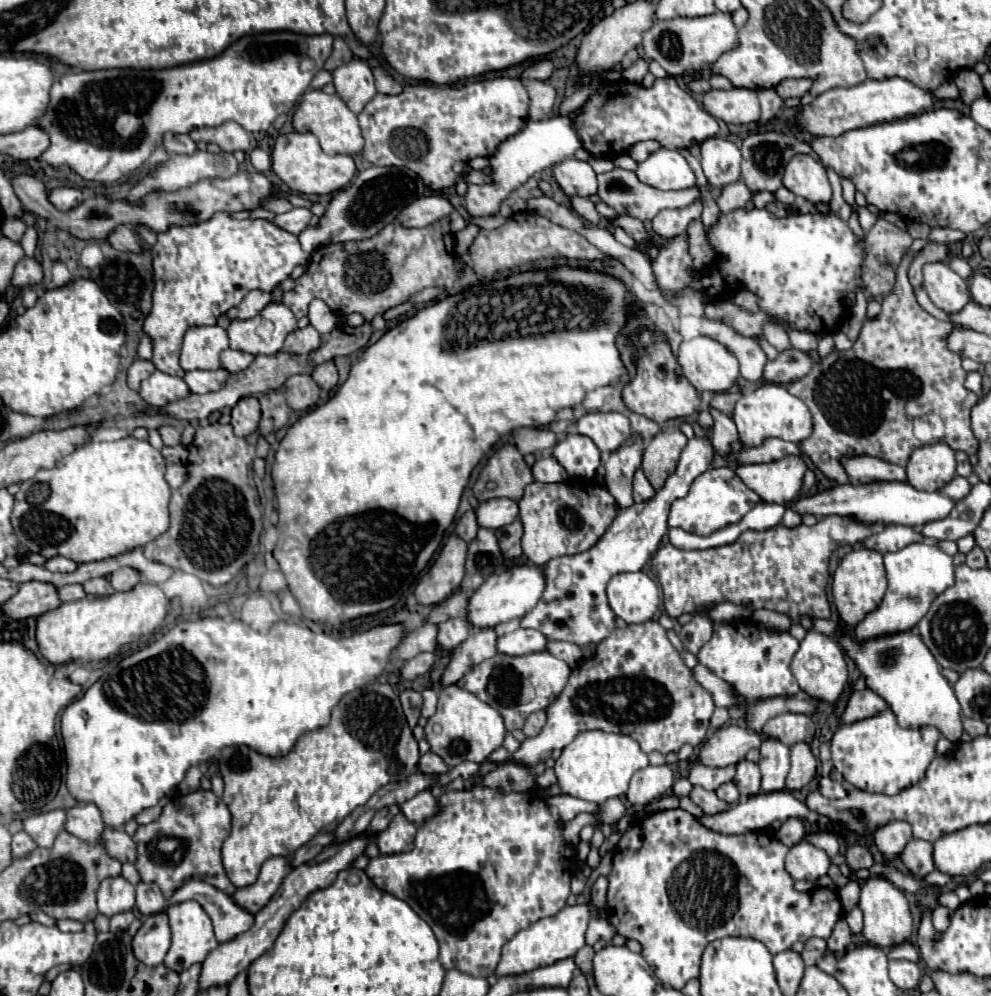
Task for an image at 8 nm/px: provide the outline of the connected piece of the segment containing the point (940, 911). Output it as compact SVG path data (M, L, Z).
M937 906L933 910L933 926L937 930L937 934L943 934L949 926L949 916L951 916L951 910L945 908L945 906Z

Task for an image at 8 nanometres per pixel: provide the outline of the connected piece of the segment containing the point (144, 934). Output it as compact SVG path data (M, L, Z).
M167 912L149 916L133 938L133 952L143 964L155 966L161 964L171 946L171 930Z

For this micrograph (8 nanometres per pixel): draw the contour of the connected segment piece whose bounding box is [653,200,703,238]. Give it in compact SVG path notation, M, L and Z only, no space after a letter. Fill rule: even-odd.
M695 200L693 204L685 206L685 208L677 208L677 210L663 210L655 216L653 220L653 230L663 236L663 238L671 238L677 234L685 234L687 226L691 224L691 220L699 218L703 210L701 200Z

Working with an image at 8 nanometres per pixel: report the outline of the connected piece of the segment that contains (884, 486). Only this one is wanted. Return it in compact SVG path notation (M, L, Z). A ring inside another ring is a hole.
M955 476L947 486L935 490L935 492L923 492L915 490L911 484L903 482L873 482L873 484L843 484L835 486L831 490L819 492L815 496L805 496L799 498L787 508L797 512L799 516L803 514L815 514L815 516L855 516L857 520L863 520L865 524L901 524L901 526L923 526L933 520L945 518L957 500L965 498L971 490L971 484L963 476Z

